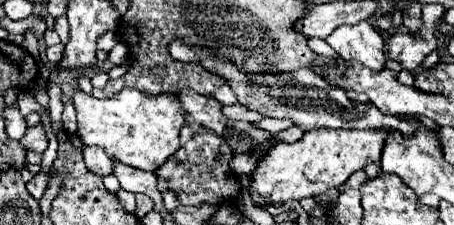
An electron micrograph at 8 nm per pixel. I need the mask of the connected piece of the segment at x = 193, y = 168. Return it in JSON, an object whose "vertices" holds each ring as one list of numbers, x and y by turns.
{"vertices":[[186,123,180,131,180,149,160,167,156,169,156,177,168,183,168,189,178,193,178,201,182,205,194,205,200,207,204,203,210,205,238,205,242,187,240,179,234,177,234,171,230,169,234,153,228,149,226,141,220,141,216,133,210,129,204,129,196,123]]}

